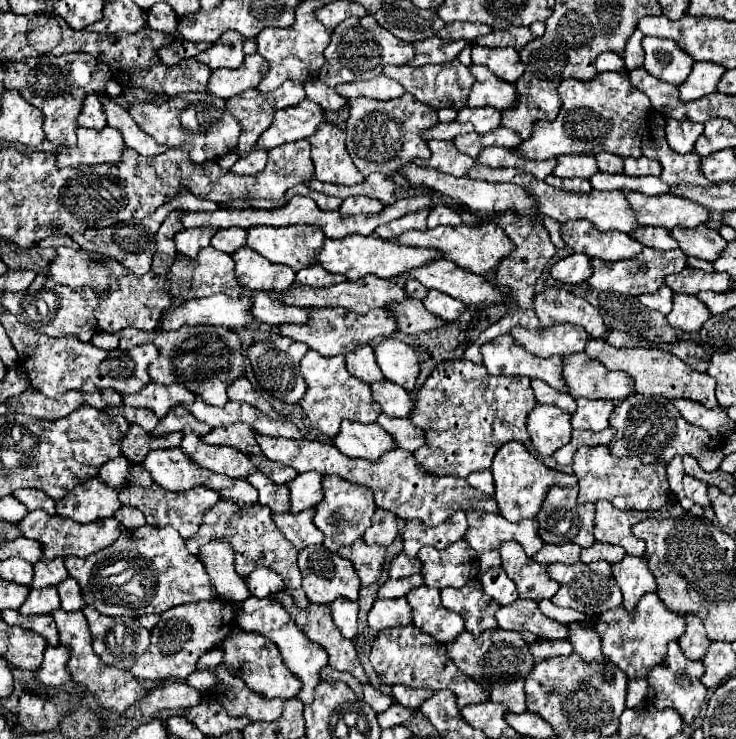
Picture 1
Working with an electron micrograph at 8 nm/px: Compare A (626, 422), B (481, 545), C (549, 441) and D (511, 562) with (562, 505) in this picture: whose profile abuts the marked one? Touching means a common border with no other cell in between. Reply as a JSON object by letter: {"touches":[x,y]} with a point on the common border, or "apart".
{"A":"apart","B":{"touches":[538,532]},"C":"apart","D":"apart"}

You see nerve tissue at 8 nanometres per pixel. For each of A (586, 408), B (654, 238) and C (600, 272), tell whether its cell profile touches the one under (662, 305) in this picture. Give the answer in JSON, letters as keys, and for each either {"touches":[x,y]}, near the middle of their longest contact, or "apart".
{"A":"apart","B":"apart","C":{"touches":[651,291]}}

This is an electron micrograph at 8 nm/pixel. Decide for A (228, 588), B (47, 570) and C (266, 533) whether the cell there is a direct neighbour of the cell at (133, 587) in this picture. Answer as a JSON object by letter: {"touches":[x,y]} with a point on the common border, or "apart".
{"A":{"touches":[209,576]},"B":{"touches":[65,568]},"C":{"touches":[189,550]}}

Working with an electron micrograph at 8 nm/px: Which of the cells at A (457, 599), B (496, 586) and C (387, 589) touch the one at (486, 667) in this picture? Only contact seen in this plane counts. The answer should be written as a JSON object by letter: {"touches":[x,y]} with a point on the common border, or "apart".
{"A":{"touches":[474,634]},"B":"apart","C":"apart"}

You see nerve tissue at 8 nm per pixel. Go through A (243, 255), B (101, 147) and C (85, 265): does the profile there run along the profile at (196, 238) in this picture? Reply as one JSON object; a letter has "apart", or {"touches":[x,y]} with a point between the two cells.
{"A":"apart","B":"apart","C":{"touches":[174,242]}}

